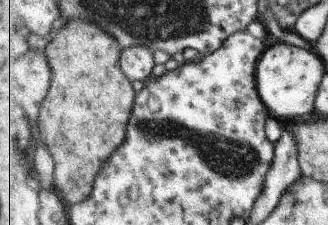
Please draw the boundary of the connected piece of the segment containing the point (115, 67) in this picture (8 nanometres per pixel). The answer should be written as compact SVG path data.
M81 18L58 25L46 48L53 80L47 96L35 108L35 112L39 118L39 130L45 140L45 146L51 150L55 159L55 191L68 206L78 205L91 196L99 170L111 158L111 154L125 142L136 96L132 81L123 74L119 66L119 56L122 52L123 48L119 46L113 34Z

